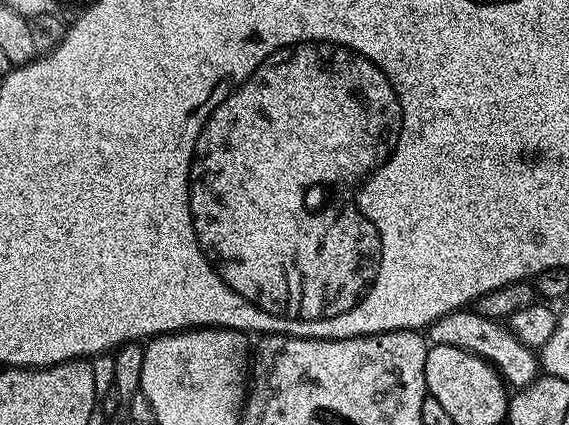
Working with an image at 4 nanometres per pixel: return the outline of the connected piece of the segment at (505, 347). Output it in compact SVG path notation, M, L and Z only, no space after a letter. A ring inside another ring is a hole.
M471 308L460 309L457 313L451 313L440 321L435 321L428 326L426 337L432 345L449 345L469 349L470 352L478 354L500 372L500 376L513 390L528 388L538 377L538 357L533 346L524 345L518 340L503 320L483 317Z

